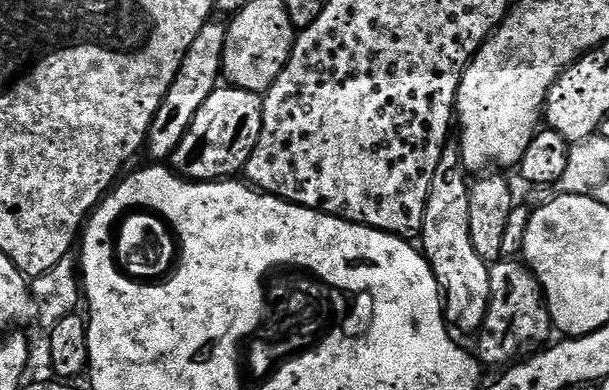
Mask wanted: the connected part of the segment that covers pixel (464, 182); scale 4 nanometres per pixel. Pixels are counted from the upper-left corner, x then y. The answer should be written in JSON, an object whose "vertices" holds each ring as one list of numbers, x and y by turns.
{"vertices":[[450,142,446,144,439,158,439,166,435,166,435,178,431,178,419,247,425,253,425,260,441,287,446,321,458,333,461,331,477,334,487,318,491,278,490,265,479,258,479,254,475,254,475,245,471,243,470,187,471,176,465,171,461,161,460,143]]}

